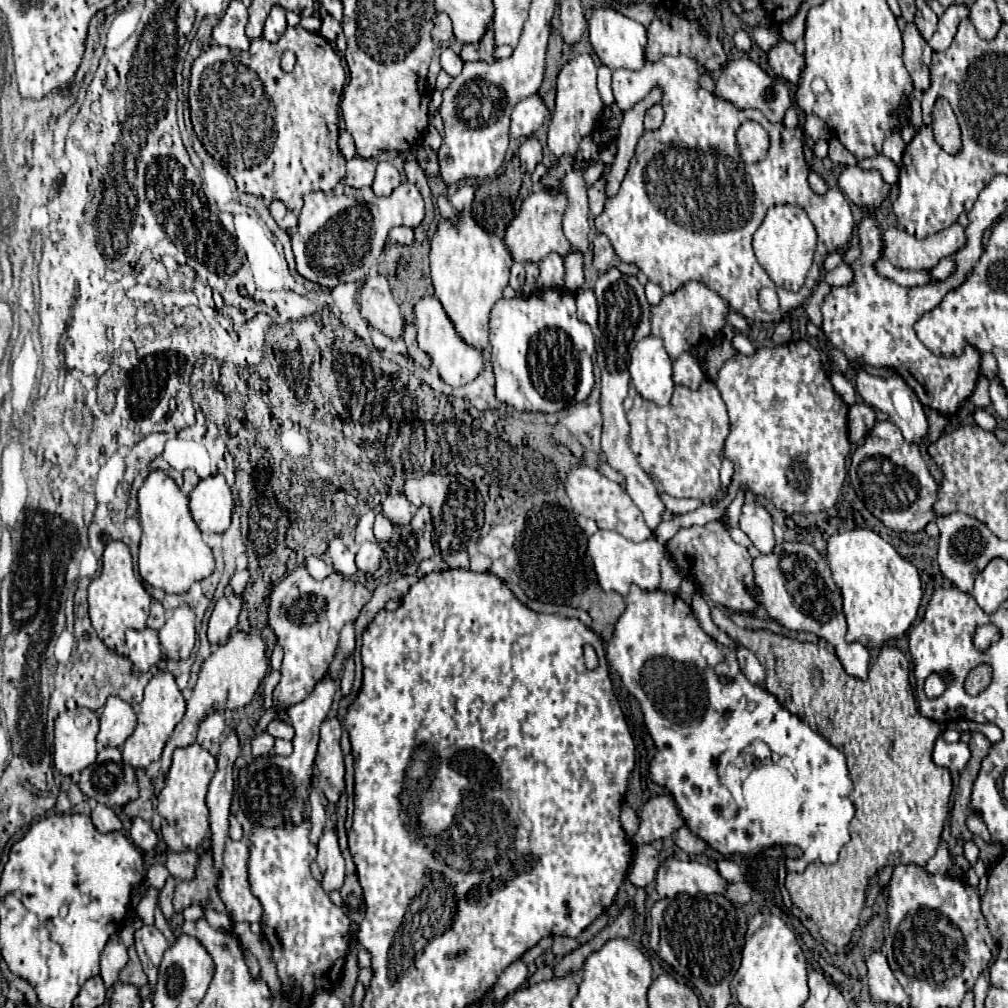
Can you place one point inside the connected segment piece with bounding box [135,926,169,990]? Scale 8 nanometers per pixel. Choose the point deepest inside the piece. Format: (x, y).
(150, 943)

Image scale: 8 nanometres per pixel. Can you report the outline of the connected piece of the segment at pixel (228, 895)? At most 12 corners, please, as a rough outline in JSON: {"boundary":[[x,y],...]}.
{"boundary":[[227,838],[217,892],[231,922],[259,922],[249,846]]}

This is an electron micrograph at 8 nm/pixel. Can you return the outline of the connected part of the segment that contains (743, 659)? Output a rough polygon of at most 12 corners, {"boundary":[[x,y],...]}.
{"boundary":[[737,646],[739,666],[753,680],[761,684],[765,670],[759,660],[743,646]]}

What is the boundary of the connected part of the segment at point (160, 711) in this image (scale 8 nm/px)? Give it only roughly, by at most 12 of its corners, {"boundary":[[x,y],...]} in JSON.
{"boundary":[[159,670],[145,686],[125,762],[159,760],[185,714],[175,676]]}

